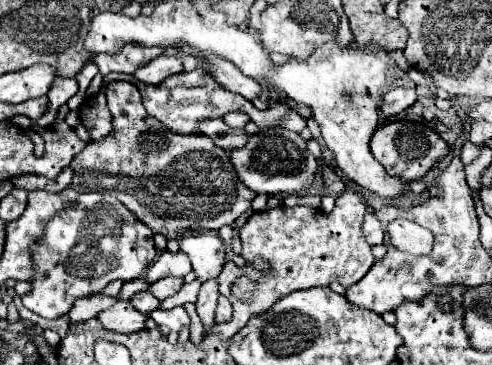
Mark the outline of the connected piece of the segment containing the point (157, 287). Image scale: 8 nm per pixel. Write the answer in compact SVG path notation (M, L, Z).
M162 278L162 280L158 280L158 282L154 282L150 288L148 288L148 292L152 294L152 296L156 296L158 300L164 300L164 298L168 298L168 296L174 296L178 290L180 290L180 286L184 284L184 280L182 278Z

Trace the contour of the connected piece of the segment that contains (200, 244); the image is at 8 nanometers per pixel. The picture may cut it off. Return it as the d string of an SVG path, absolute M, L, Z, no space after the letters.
M200 234L184 238L180 242L180 252L184 252L190 258L192 270L196 272L196 278L200 282L216 278L222 270L224 246L216 234Z

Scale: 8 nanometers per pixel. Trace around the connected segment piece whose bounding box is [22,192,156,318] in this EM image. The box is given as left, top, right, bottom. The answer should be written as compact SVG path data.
M86 192L78 198L74 208L66 208L66 212L54 216L54 220L46 224L46 236L42 236L42 248L38 248L38 254L38 278L32 280L32 292L22 296L22 304L42 318L58 318L68 314L78 298L98 294L114 280L134 280L156 260L150 228L138 222L136 216L132 216L132 212L118 204L118 200L114 200L108 192Z

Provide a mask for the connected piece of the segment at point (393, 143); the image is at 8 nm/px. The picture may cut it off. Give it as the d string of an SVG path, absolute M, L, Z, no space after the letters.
M400 120L400 122L388 122L376 128L376 132L370 138L370 152L386 168L390 176L398 176L402 180L412 182L422 178L440 158L448 154L448 144L426 124Z

